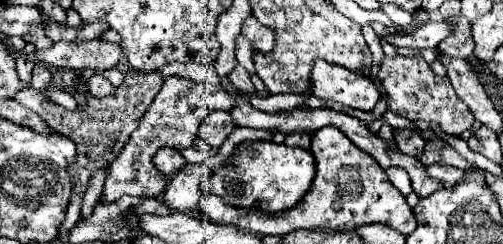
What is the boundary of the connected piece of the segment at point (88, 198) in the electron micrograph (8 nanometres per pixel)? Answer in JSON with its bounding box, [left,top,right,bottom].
[81,168,107,216]

